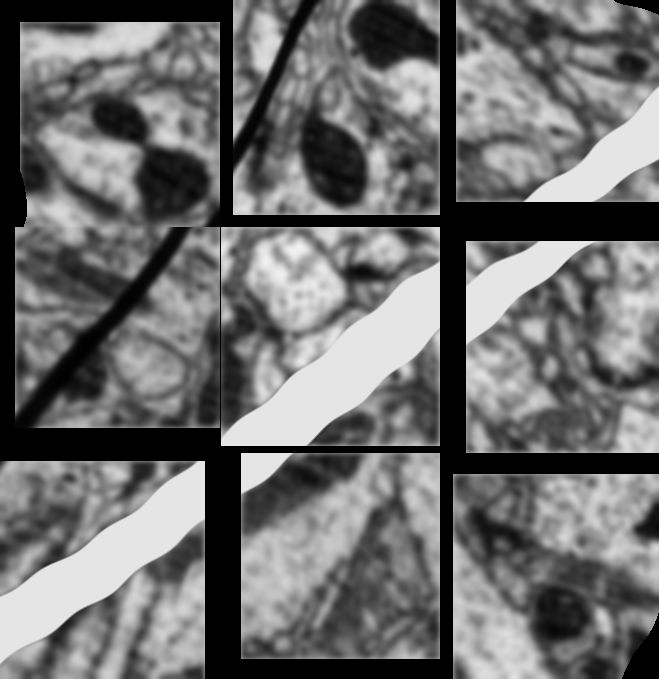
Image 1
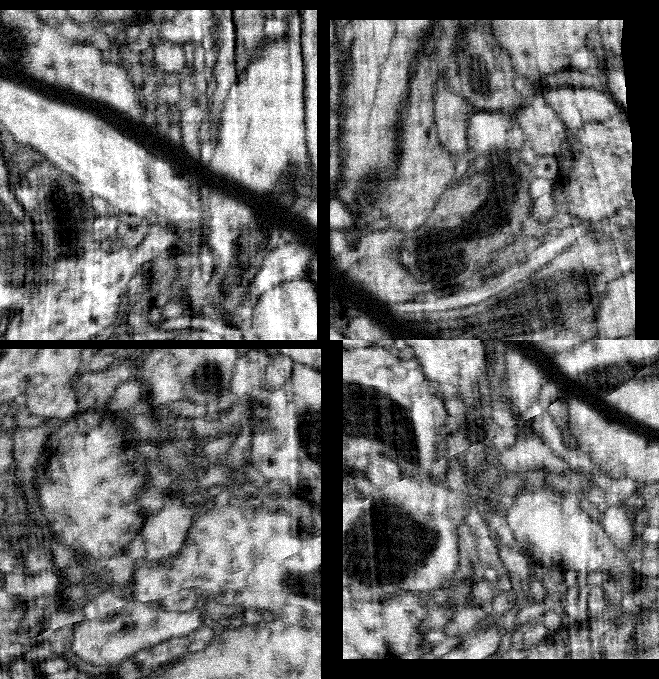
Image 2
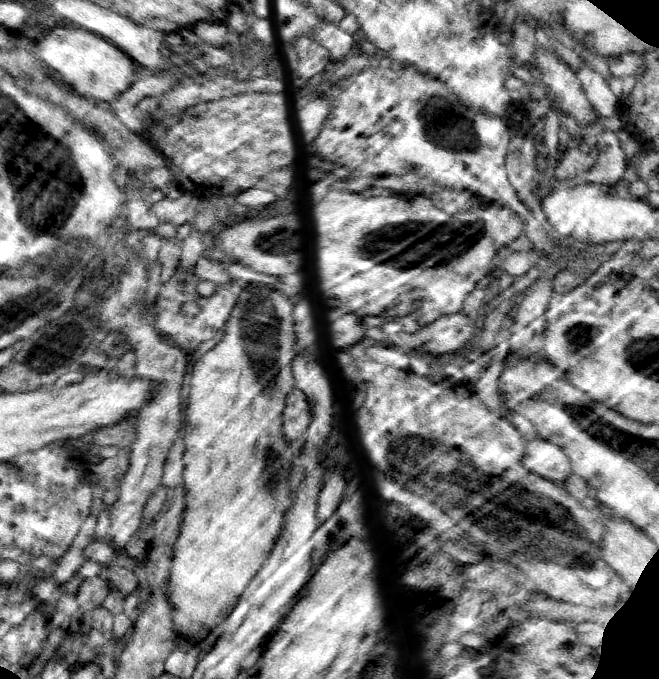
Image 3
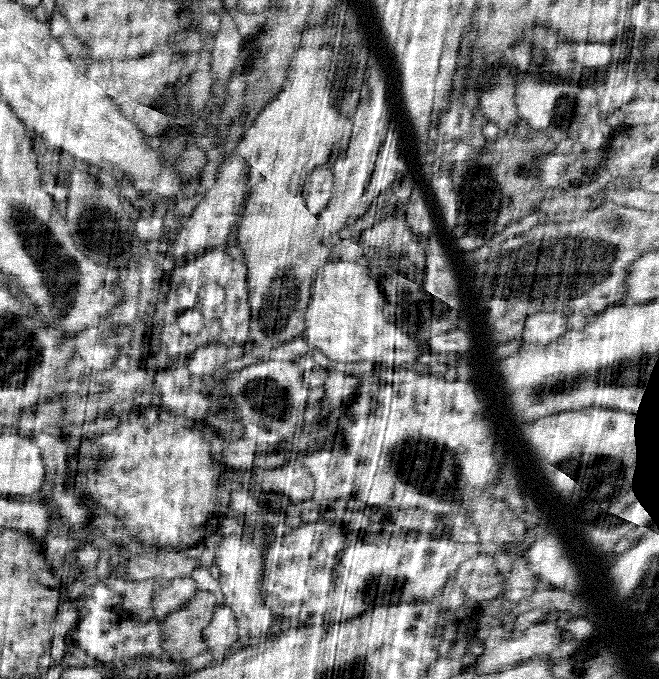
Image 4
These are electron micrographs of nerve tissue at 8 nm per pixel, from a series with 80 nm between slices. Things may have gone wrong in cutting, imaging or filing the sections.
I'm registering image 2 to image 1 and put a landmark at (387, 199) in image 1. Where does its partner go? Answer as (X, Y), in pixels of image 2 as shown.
(262, 422)

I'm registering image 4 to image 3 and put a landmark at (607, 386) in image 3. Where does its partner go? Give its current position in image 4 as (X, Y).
(555, 430)

